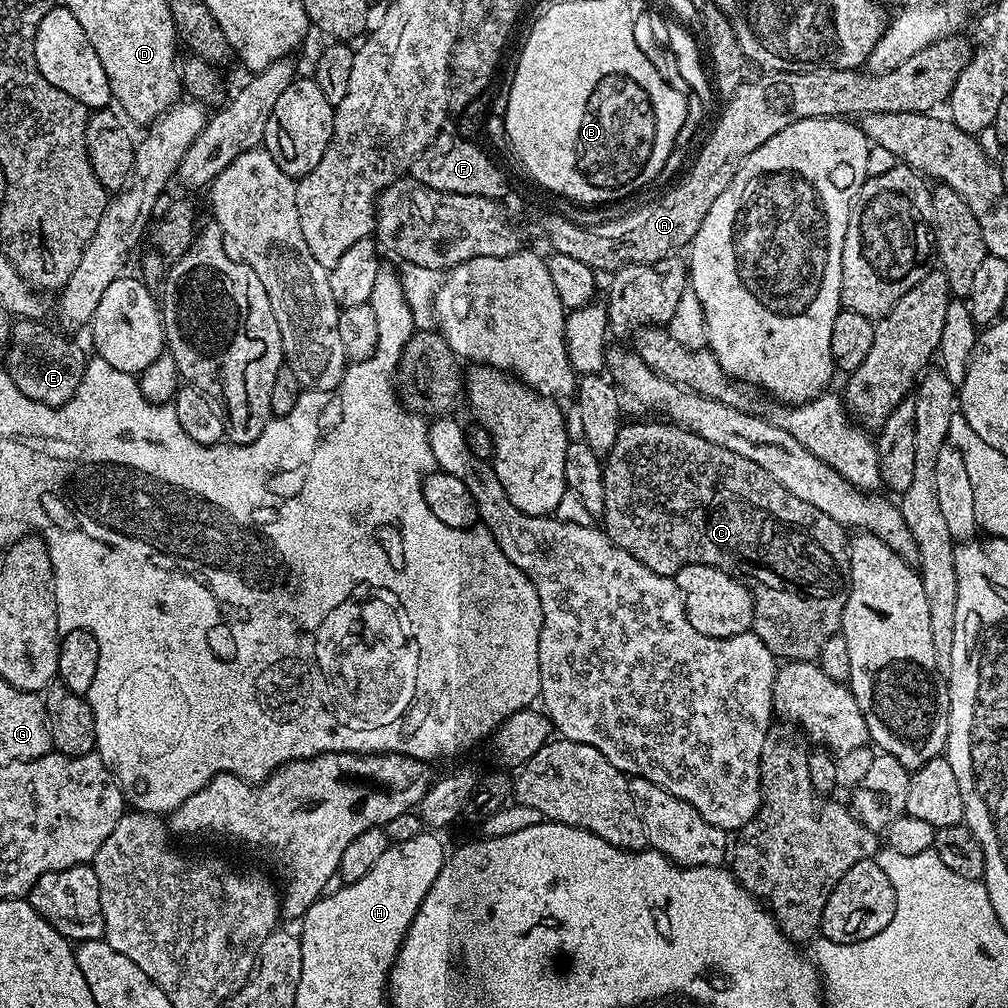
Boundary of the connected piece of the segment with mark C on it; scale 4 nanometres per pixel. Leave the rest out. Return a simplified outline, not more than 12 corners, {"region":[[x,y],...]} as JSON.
{"region":[[625,423],[602,531],[663,576],[709,564],[751,631],[815,661],[844,525],[679,424]]}

